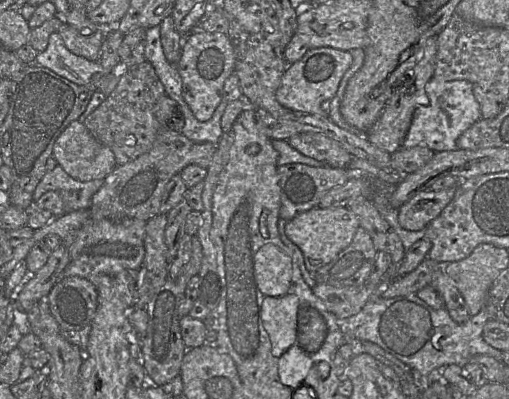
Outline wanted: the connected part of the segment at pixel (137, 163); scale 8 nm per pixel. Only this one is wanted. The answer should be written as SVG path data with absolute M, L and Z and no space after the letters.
M161 128L149 151L124 165L117 165L104 179L102 187L92 196L89 208L92 217L149 220L160 213L161 199L170 179L190 164L208 168L216 150L217 145L211 142L194 142L180 132Z

